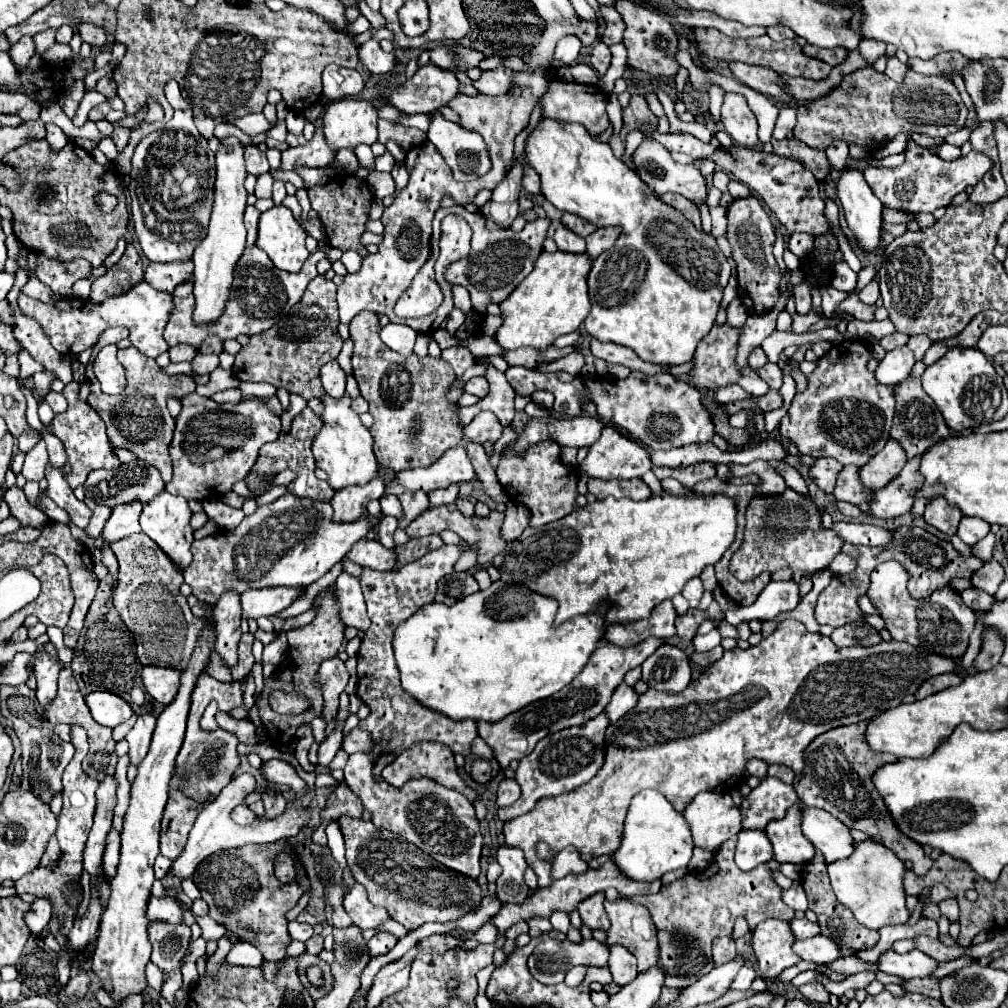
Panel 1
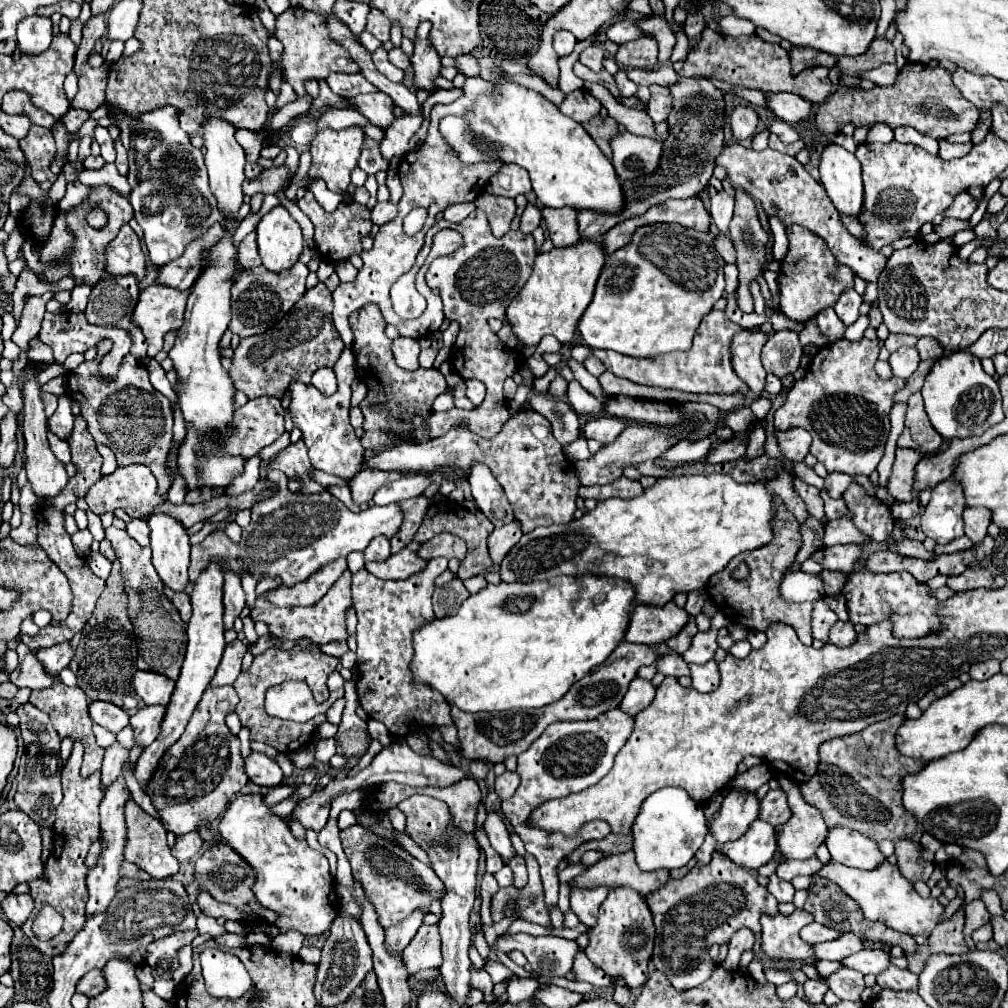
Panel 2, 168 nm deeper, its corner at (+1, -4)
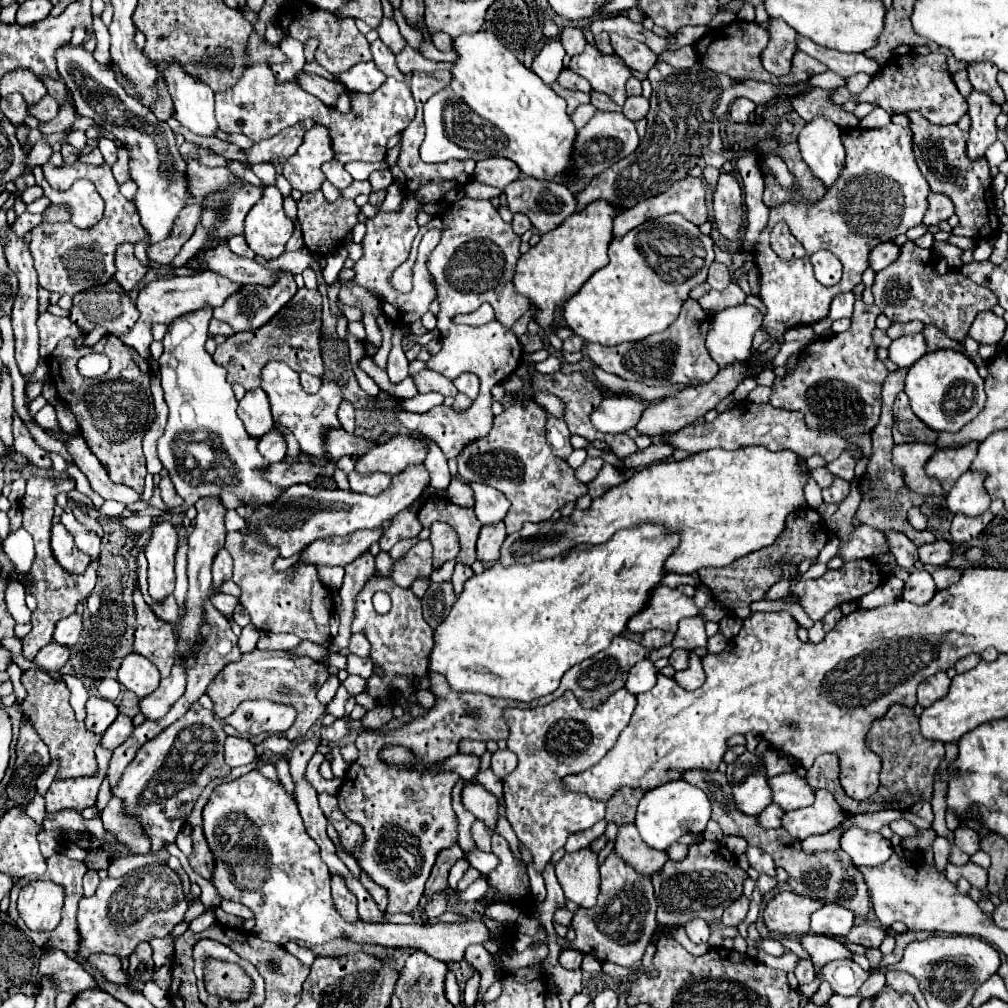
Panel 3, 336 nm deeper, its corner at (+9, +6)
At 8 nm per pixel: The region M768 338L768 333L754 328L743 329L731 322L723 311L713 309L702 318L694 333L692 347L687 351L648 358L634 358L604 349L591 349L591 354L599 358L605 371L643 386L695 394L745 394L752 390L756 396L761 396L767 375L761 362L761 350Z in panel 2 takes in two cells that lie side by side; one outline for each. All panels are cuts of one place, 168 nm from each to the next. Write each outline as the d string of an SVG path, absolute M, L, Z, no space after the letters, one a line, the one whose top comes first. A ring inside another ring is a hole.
M718 309L710 310L702 318L692 340L692 347L687 351L676 353L658 354L655 357L634 358L618 354L612 350L591 349L591 354L599 358L605 371L612 372L619 378L630 380L643 386L652 386L664 390L679 390L679 392L691 392L695 394L732 394L748 392L749 387L742 382L735 370L732 369L732 361L729 350L734 334L743 330L735 322L731 322L726 314Z
M754 328L739 330L729 345L732 369L756 396L761 396L766 383L766 369L761 362L761 350L769 334Z

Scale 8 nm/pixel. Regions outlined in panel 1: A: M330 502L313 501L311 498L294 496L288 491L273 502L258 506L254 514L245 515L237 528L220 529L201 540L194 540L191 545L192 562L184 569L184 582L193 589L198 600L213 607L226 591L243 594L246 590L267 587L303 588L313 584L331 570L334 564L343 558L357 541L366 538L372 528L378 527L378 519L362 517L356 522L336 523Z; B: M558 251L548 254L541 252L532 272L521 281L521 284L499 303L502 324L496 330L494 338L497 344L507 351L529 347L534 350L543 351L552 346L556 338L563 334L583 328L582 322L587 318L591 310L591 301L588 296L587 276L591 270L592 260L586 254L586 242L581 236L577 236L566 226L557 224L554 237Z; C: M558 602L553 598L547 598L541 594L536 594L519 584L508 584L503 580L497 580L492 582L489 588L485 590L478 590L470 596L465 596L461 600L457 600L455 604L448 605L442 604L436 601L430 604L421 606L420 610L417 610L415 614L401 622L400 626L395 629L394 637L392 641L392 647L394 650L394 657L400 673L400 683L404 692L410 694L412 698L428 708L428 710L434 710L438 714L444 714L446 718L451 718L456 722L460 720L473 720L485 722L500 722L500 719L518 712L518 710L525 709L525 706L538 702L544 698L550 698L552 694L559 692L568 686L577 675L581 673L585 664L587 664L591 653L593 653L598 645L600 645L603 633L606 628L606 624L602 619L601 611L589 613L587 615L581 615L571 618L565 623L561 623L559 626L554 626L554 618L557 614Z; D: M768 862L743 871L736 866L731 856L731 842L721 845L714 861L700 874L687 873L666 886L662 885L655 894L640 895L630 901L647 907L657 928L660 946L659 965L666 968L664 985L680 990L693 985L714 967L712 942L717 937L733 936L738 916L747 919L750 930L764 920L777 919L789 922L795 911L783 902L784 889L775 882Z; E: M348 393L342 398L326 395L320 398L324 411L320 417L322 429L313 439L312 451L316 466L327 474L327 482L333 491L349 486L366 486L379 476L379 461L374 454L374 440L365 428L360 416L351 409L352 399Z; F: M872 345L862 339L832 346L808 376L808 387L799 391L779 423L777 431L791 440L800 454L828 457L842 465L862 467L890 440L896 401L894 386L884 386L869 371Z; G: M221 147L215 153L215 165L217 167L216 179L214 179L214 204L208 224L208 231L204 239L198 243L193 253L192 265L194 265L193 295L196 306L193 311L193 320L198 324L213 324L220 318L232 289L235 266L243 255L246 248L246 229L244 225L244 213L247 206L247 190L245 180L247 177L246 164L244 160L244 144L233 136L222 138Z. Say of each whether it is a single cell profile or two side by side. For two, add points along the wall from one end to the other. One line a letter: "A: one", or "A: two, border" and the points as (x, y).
A: one
B: two, border (558, 251), (572, 253), (585, 253)
C: one
D: one
E: one
F: one
G: one

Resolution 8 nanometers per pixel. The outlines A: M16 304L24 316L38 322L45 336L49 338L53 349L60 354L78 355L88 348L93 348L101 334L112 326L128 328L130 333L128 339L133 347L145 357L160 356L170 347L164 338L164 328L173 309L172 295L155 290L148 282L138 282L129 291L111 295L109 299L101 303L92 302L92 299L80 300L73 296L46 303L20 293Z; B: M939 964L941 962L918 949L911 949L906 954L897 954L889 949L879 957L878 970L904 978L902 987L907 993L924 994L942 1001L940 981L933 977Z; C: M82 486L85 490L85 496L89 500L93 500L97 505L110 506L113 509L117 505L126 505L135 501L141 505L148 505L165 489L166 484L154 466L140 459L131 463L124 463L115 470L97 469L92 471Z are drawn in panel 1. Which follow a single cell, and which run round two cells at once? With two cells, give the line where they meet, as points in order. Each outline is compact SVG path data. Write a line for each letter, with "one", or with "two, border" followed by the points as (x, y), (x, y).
A: one
B: two, border (932, 977), (912, 977), (905, 980)
C: one

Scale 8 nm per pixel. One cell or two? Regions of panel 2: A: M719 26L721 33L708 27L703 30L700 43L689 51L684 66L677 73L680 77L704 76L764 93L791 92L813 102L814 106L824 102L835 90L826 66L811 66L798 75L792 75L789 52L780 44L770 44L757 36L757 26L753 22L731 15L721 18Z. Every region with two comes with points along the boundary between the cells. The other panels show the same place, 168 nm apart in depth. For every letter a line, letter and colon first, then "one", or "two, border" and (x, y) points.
A: two, border (720, 33), (733, 36), (754, 33)

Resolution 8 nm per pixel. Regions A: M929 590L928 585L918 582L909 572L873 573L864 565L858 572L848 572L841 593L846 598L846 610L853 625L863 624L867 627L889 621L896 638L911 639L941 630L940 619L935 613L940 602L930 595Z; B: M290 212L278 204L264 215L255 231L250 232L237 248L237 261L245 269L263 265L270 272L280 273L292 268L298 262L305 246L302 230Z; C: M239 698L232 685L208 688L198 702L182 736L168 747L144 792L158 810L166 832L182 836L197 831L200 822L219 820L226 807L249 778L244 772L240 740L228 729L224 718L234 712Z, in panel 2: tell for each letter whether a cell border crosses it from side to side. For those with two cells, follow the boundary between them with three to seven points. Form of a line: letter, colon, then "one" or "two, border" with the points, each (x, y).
A: one
B: two, border (255, 231), (257, 254), (262, 264)
C: one

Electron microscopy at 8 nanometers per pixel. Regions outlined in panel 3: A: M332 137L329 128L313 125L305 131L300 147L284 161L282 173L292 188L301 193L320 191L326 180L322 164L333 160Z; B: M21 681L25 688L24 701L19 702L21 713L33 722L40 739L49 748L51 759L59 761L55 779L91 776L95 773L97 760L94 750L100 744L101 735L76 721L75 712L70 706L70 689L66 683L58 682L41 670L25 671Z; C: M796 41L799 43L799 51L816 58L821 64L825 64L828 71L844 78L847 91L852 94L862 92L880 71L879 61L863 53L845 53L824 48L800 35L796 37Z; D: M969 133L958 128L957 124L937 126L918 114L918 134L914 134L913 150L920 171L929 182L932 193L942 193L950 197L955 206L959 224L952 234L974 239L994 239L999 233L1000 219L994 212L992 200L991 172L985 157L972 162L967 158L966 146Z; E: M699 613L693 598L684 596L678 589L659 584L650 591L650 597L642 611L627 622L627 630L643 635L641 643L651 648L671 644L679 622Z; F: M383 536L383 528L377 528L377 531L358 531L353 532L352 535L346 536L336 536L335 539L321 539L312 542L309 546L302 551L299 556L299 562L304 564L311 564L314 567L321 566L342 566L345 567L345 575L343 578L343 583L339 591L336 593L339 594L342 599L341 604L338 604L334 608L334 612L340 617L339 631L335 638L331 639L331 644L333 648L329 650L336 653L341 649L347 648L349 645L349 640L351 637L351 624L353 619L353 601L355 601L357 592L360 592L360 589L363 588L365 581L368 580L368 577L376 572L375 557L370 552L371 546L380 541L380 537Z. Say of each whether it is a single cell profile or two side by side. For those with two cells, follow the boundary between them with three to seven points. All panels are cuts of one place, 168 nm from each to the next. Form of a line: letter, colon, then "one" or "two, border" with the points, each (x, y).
A: one
B: one
C: two, border (873, 76), (865, 72), (859, 72), (845, 79)
D: one
E: two, border (674, 632), (653, 628), (648, 629), (642, 634)
F: two, border (369, 551), (362, 552), (345, 567)

